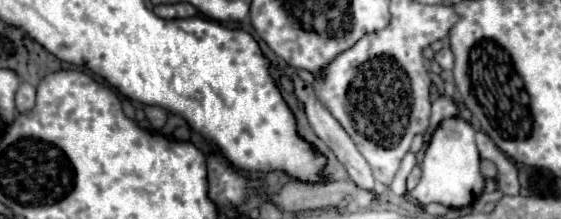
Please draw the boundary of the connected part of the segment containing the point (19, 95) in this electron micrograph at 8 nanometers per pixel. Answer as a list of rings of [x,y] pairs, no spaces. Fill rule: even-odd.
[[[22,82],[18,92],[16,92],[16,108],[18,112],[28,112],[30,108],[34,108],[34,96],[36,96],[36,88],[28,82]]]

